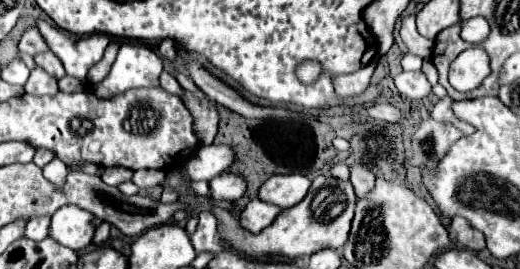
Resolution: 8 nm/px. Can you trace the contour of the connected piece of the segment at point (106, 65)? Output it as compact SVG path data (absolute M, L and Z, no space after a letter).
M113 41L113 43L111 43L111 47L107 47L105 57L99 61L99 65L95 65L95 67L89 71L89 75L87 75L89 83L99 83L99 81L103 81L103 79L109 75L111 65L115 63L117 51L119 51L119 43L117 43L117 41Z

